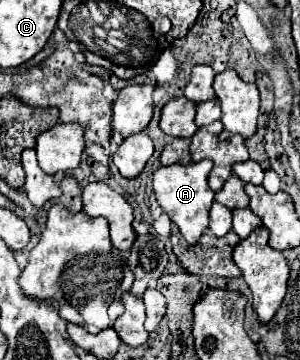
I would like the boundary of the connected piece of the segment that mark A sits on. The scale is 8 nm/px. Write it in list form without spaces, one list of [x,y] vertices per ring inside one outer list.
[[[202,159],[198,163],[188,163],[188,165],[176,163],[176,165],[160,167],[152,177],[154,193],[160,207],[180,227],[180,233],[190,245],[196,243],[202,237],[202,233],[208,229],[208,209],[214,201],[214,191],[208,187],[210,169],[212,169],[212,163]]]

